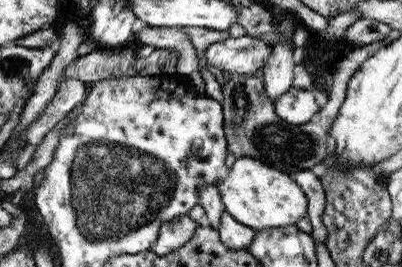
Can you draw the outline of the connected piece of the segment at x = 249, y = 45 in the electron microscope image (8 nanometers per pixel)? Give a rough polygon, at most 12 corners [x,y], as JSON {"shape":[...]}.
{"shape":[[230,37],[206,48],[210,68],[262,71],[271,45]]}

